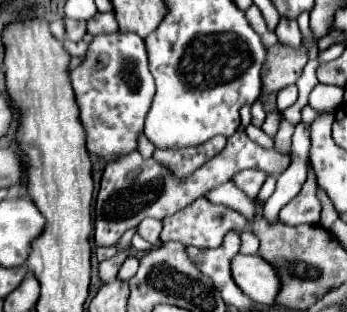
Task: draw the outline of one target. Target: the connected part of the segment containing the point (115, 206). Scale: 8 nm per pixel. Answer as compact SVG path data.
M242 130L234 132L234 136L228 138L226 148L218 152L214 158L210 158L202 168L198 168L194 174L190 174L184 182L178 182L170 172L160 166L156 160L142 160L138 152L132 152L130 156L122 156L116 162L108 162L102 186L98 192L96 208L94 208L94 242L96 246L116 246L120 236L136 228L144 218L156 218L162 220L166 216L172 216L174 212L186 208L198 198L204 198L210 190L216 186L232 180L234 174L240 170L262 170L270 176L280 176L290 164L290 156L284 156L276 150L264 150L258 144L254 144Z

